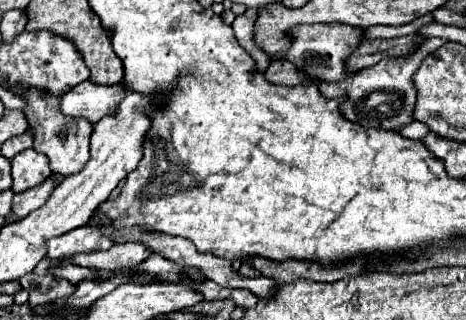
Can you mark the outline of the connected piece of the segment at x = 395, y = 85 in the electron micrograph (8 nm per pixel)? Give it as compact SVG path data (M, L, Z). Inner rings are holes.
M430 38L424 42L422 50L418 50L414 56L410 58L384 58L378 62L378 66L370 66L366 70L360 70L356 74L352 74L350 78L344 80L346 84L346 94L340 98L340 112L346 120L350 122L360 122L362 126L370 128L382 128L382 130L396 130L398 126L404 126L404 124L410 124L412 122L412 110L414 110L414 104L416 104L416 90L414 90L414 84L412 84L412 74L414 70L420 66L420 62L436 50L436 42L446 42L446 40L436 40L436 38Z

